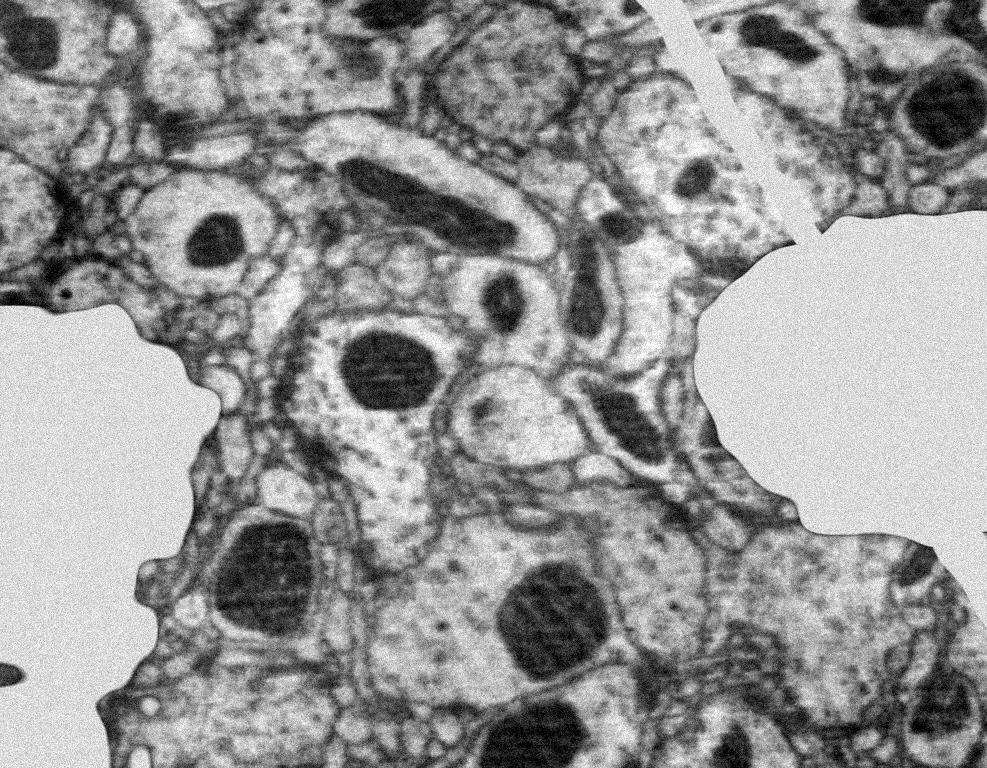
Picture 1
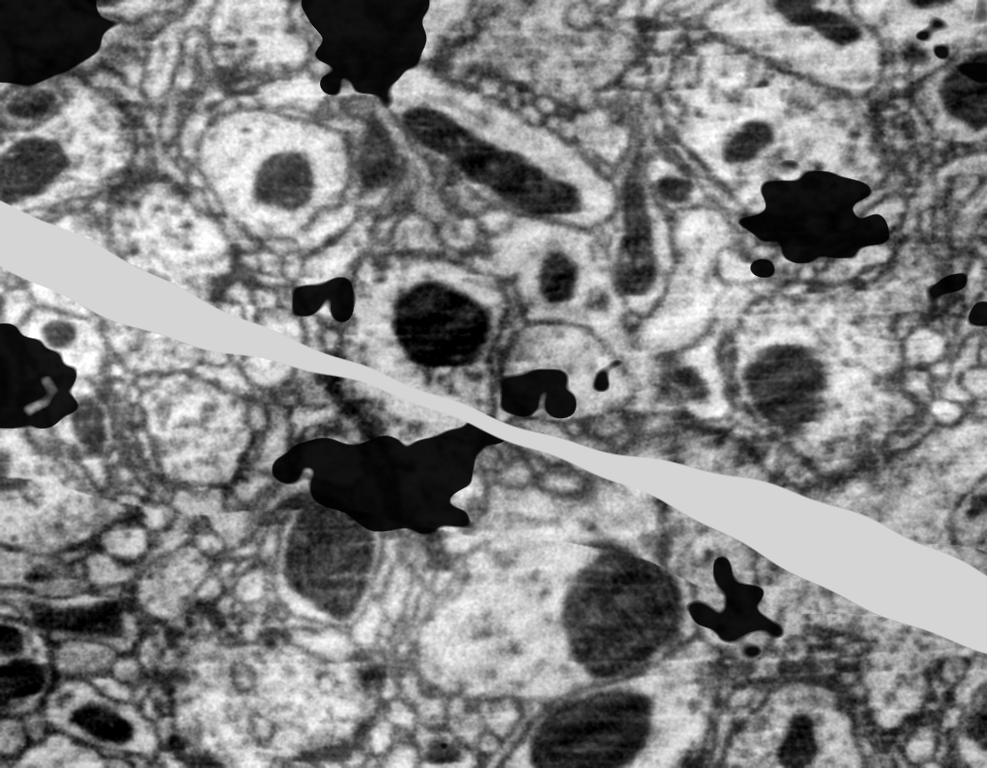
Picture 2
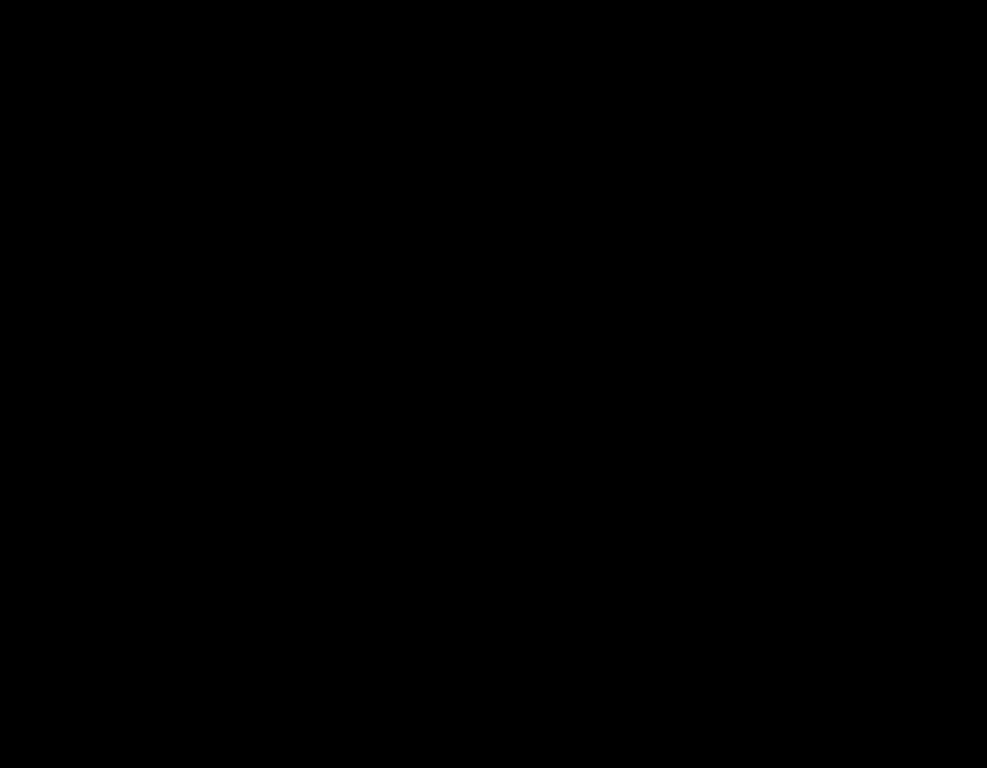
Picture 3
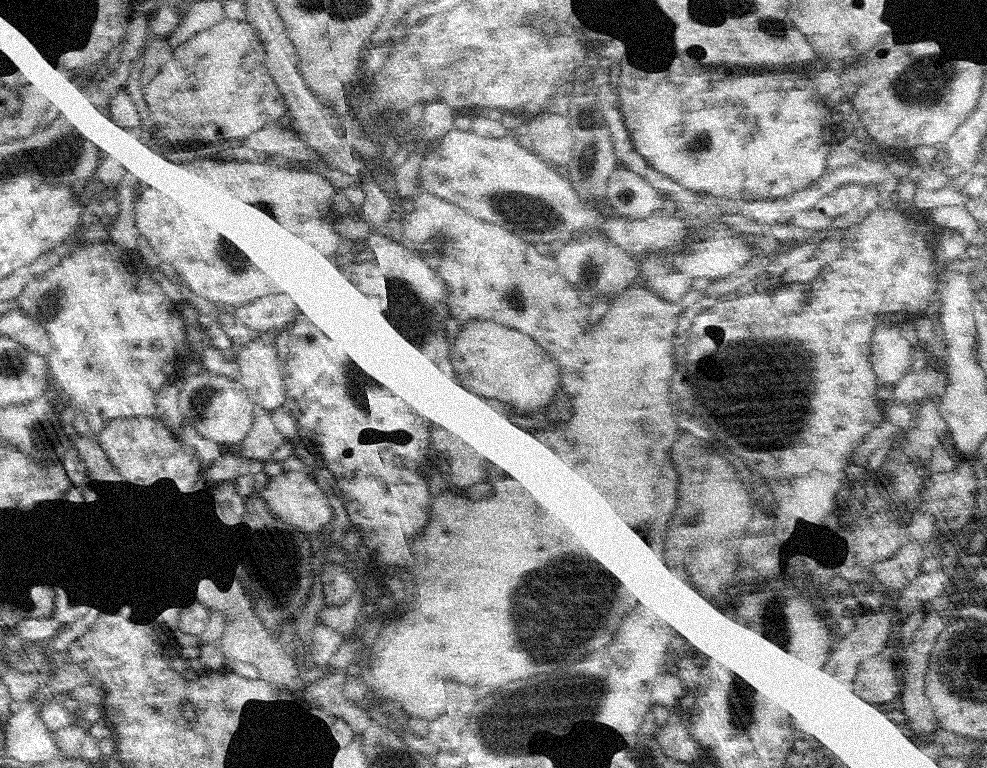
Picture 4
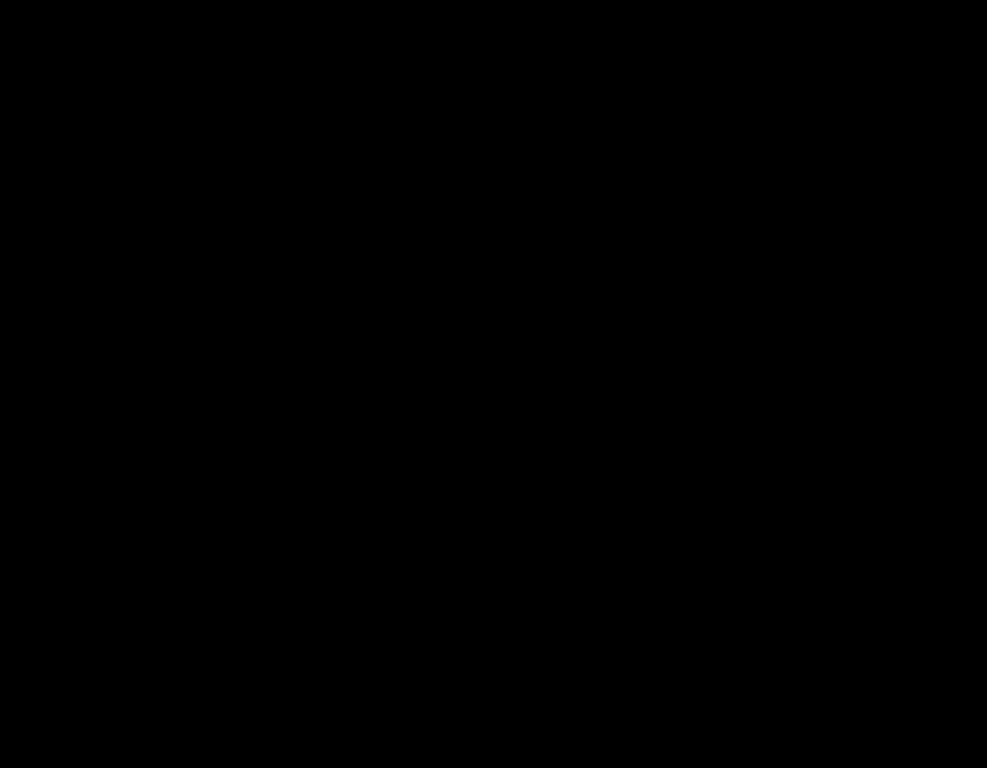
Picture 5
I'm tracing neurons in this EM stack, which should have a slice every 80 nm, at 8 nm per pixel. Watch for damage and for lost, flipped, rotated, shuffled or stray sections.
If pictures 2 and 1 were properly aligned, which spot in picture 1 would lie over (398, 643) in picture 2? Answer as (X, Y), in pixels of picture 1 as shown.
(342, 653)

